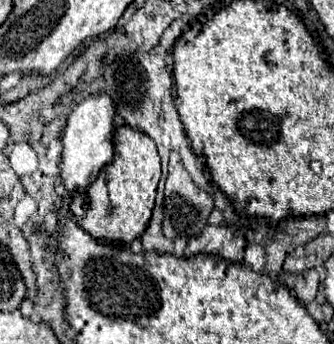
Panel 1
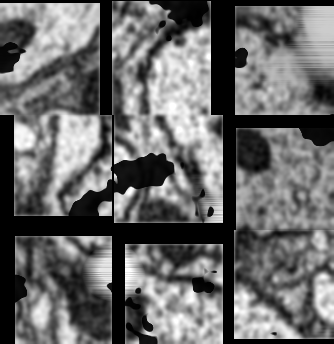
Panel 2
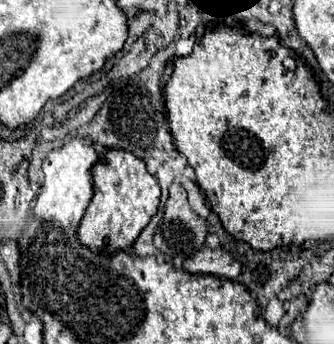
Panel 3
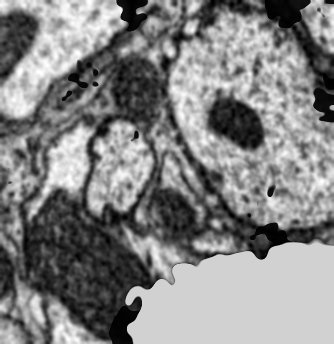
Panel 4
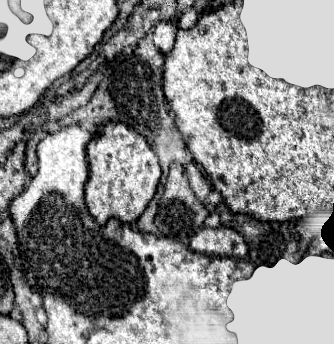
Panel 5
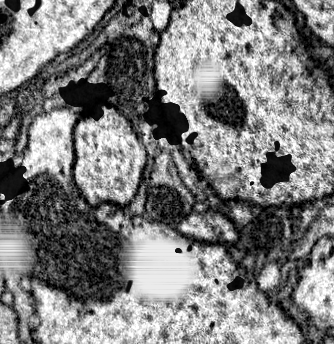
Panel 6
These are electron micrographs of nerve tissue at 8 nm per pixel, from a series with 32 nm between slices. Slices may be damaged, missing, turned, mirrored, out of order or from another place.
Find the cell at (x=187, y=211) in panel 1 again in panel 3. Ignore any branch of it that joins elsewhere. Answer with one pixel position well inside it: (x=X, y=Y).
(x=182, y=234)

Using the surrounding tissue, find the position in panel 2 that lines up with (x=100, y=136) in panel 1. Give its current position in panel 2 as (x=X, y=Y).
(x=93, y=131)

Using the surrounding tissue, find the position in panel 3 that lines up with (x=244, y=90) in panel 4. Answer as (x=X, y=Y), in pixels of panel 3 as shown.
(x=249, y=115)

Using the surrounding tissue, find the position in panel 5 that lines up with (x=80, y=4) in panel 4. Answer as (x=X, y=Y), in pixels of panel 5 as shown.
(x=74, y=4)

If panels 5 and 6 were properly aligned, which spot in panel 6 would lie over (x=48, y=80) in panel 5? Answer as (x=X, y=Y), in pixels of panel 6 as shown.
(x=44, y=57)

